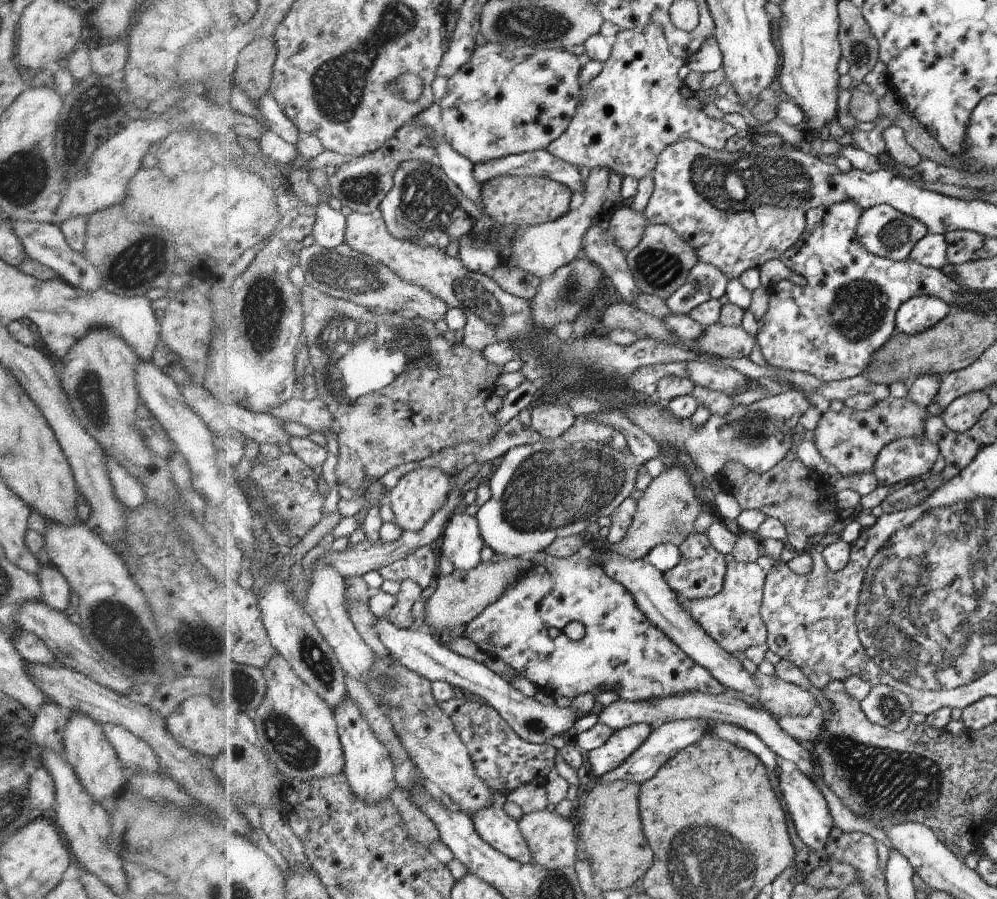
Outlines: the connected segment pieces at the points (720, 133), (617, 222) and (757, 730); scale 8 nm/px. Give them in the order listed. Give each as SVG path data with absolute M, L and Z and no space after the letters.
M649 23L644 27L622 29L616 37L611 39L613 45L611 48L611 55L603 64L603 69L600 71L600 74L596 75L596 78L590 80L589 83L582 85L581 104L577 108L577 116L572 120L565 134L562 135L560 139L553 140L553 142L546 148L552 156L570 163L571 165L577 166L579 169L606 169L609 174L618 174L618 176L623 177L629 176L640 182L656 170L656 166L662 152L664 152L666 147L673 145L674 143L685 141L686 139L692 139L693 141L698 141L700 144L717 151L721 151L724 148L724 142L736 134L736 128L732 128L729 123L722 120L708 118L708 116L696 116L696 114L692 112L692 108L688 108L688 104L684 104L684 102L686 102L686 98L682 96L682 80L680 80L680 76L678 76L678 70L684 66L684 62L682 62L680 57L674 56L672 49L670 49L670 44L666 44L667 38L664 38L664 35L663 27L657 23Z
M630 206L621 207L614 211L606 230L615 238L616 246L627 253L638 246L648 224L644 214L632 210Z
M695 692L689 695L678 695L675 697L666 697L655 701L625 701L618 699L611 703L607 708L602 709L599 715L599 721L606 726L609 726L613 731L621 728L638 724L646 723L653 727L664 722L682 720L682 719L703 719L704 721L715 720L722 723L735 724L741 726L750 732L753 732L762 739L762 742L772 749L774 754L791 760L796 763L806 776L812 778L814 776L814 763L812 755L808 747L802 746L800 741L797 741L793 736L790 736L768 711L764 708L756 708L747 704L743 700L736 699L734 696L728 696L728 693L721 695L709 695L706 693Z

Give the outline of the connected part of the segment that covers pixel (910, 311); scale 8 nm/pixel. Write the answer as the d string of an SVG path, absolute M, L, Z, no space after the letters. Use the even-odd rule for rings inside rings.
M920 295L908 300L896 314L896 329L902 335L919 335L936 326L952 311L938 297Z

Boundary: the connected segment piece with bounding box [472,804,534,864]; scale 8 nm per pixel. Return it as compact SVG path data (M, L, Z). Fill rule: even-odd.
M492 804L488 808L476 811L472 819L478 836L492 845L492 848L522 864L534 863L529 845L525 841L525 837L521 835L519 822L510 818L502 810L501 805Z

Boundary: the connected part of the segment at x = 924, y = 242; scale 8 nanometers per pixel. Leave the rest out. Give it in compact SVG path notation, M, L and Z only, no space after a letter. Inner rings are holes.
M929 232L914 245L909 258L922 266L941 270L948 263L947 248L945 235Z

